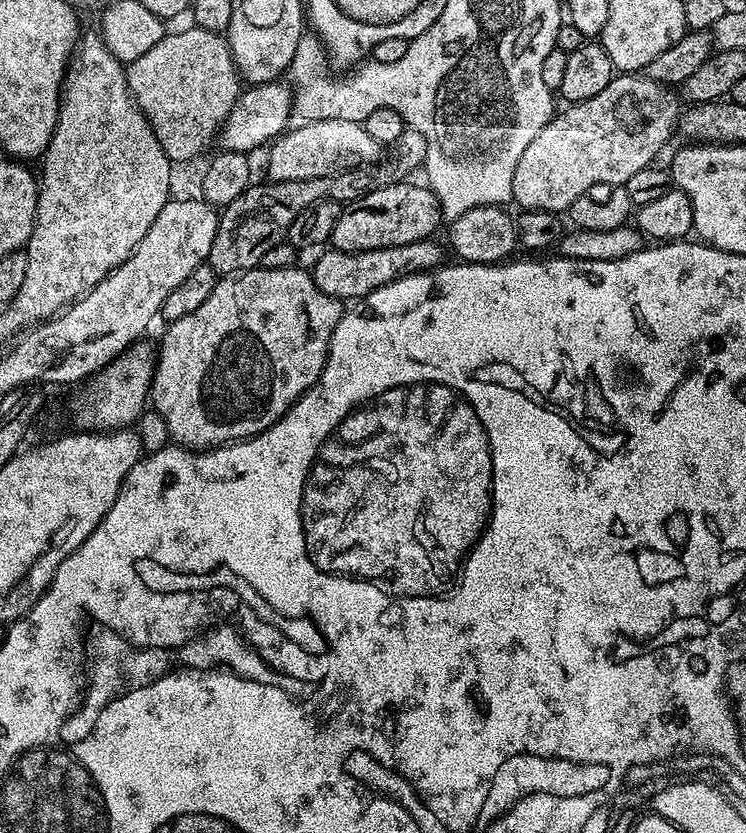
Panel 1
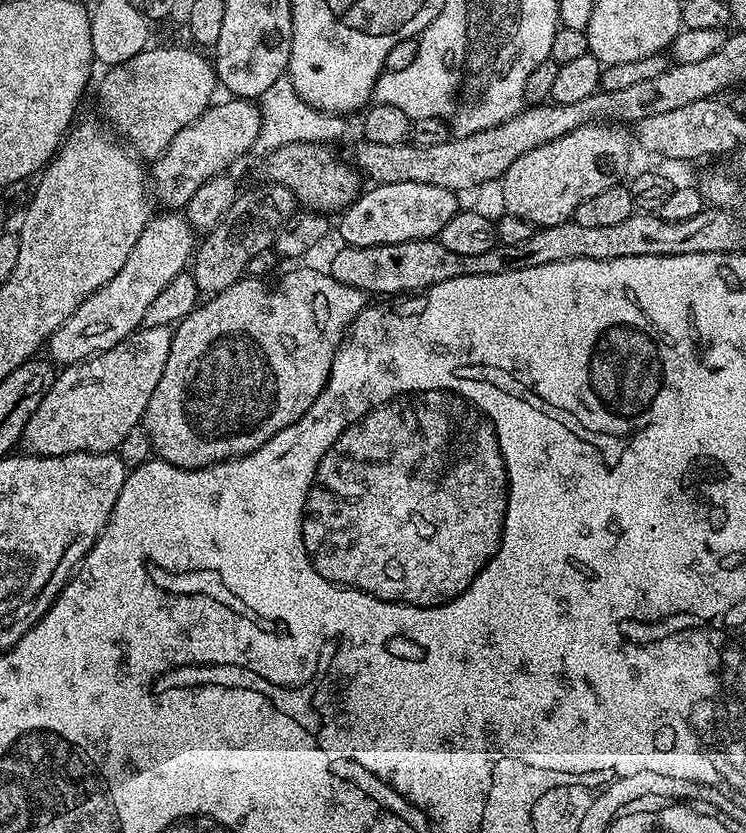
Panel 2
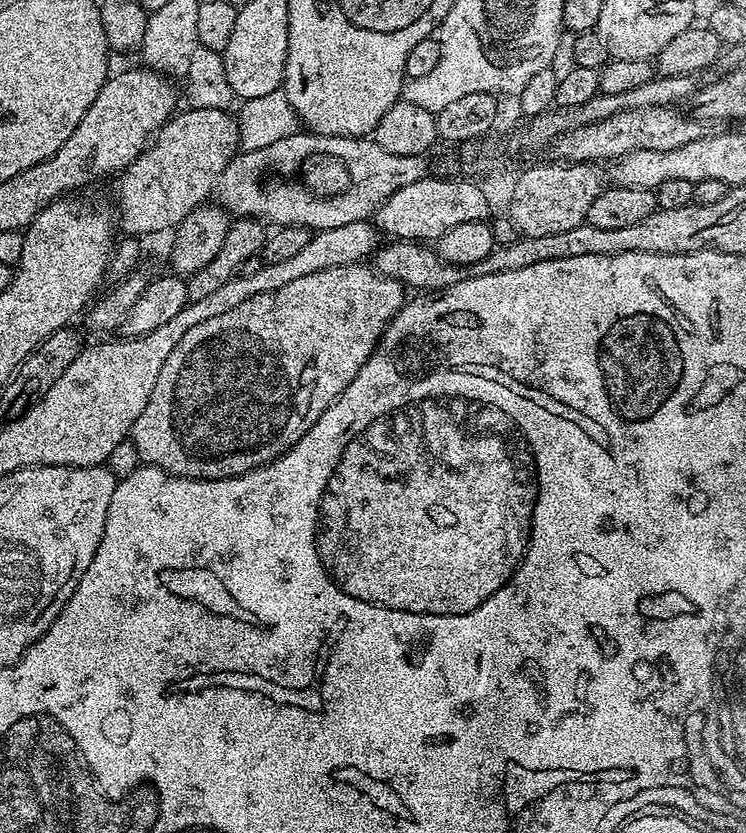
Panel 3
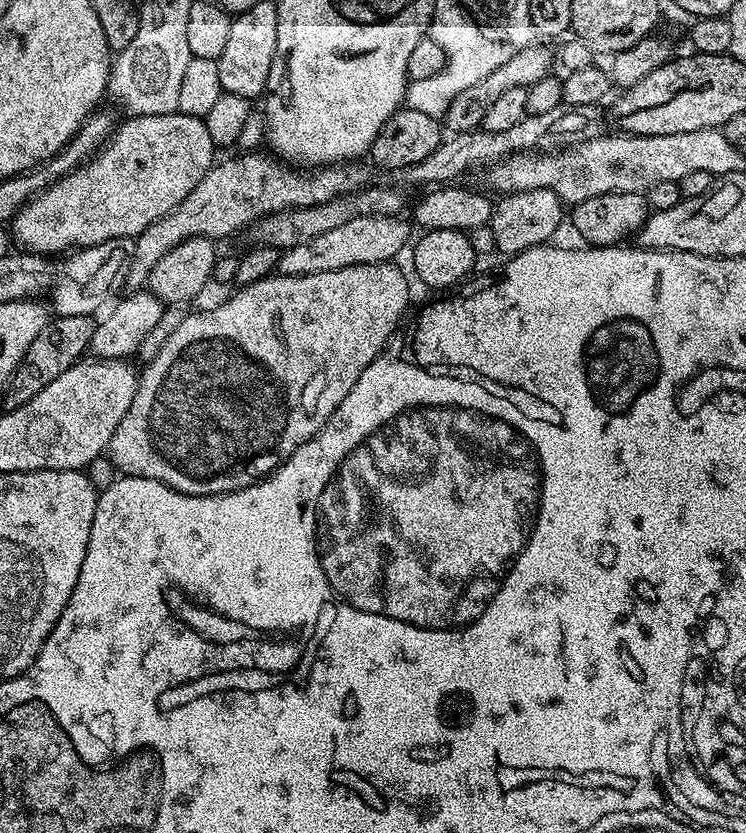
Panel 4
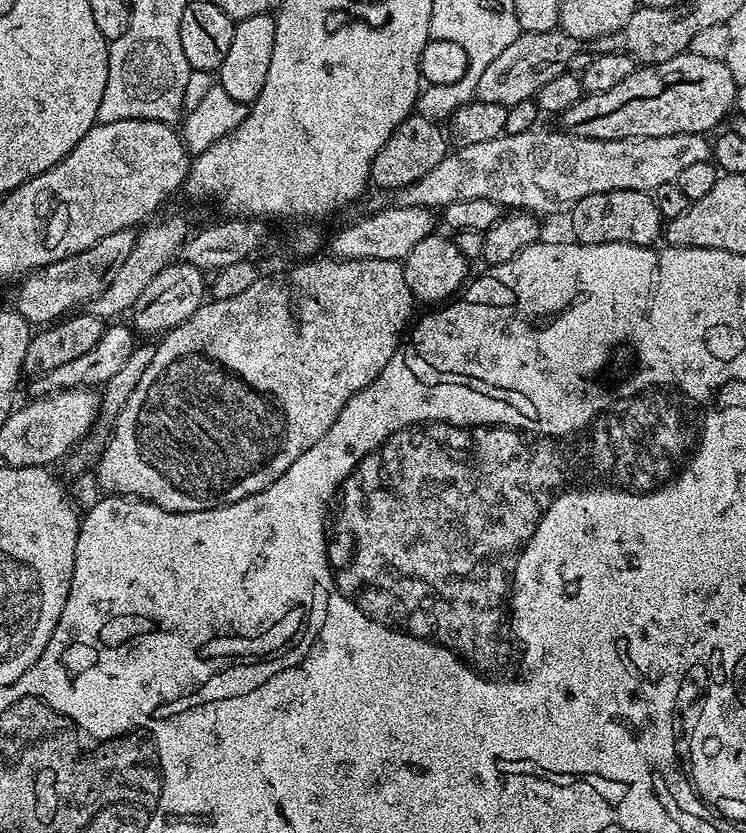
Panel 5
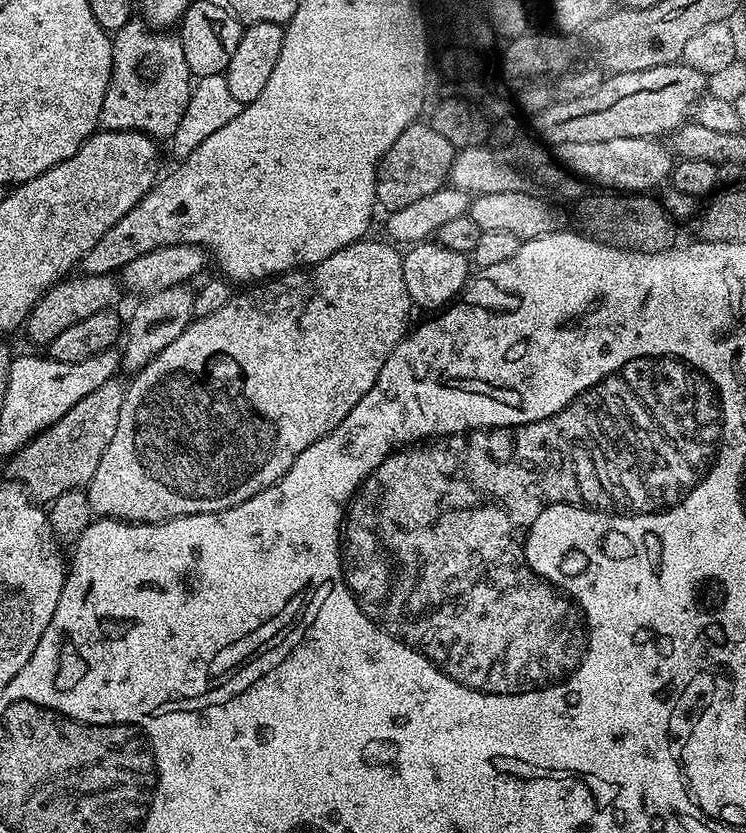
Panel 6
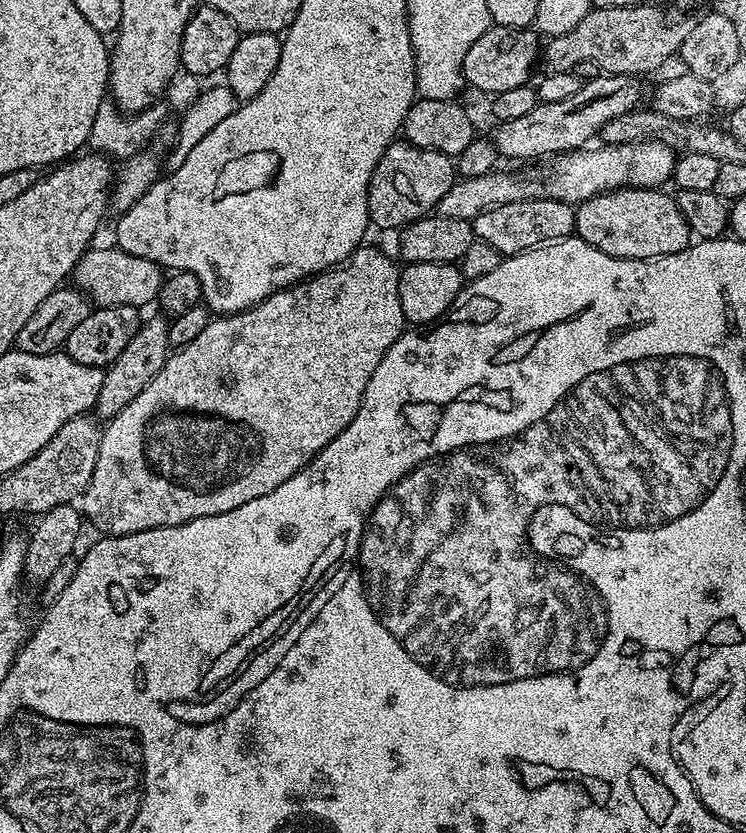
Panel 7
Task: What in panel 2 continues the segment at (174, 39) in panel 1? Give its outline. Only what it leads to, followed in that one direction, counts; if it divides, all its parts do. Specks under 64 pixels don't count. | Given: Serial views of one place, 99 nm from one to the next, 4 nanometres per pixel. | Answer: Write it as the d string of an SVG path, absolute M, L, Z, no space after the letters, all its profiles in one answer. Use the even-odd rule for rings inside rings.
M149 46L126 62L111 65L100 84L103 119L129 145L136 144L135 155L145 161L155 162L170 146L174 134L193 124L213 103L212 91L218 88L213 61L207 60L203 51L187 47Z

